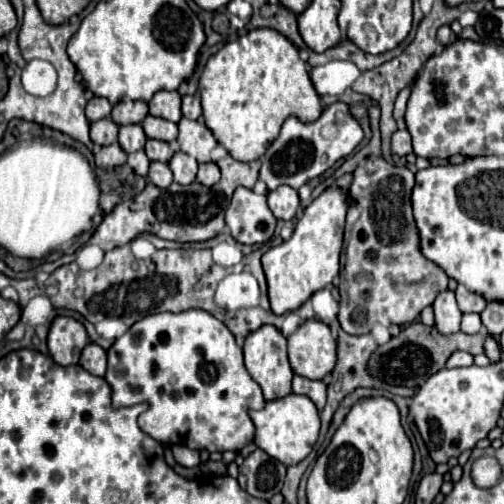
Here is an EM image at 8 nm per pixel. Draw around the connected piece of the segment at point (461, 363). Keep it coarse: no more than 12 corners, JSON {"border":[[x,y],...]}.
{"border":[[455,351],[447,367],[469,367],[473,355],[467,351]]}

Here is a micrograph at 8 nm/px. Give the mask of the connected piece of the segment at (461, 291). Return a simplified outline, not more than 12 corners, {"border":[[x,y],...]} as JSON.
{"border":[[457,285],[457,303],[463,313],[481,313],[487,307],[483,295]]}

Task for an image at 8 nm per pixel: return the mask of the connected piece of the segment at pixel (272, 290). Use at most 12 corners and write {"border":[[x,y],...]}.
{"border":[[325,189],[261,263],[277,315],[339,275],[347,207]]}

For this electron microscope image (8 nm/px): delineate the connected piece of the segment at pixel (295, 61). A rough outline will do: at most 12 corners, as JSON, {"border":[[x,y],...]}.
{"border":[[253,29],[199,79],[205,125],[237,161],[287,117],[323,111],[307,63]]}

